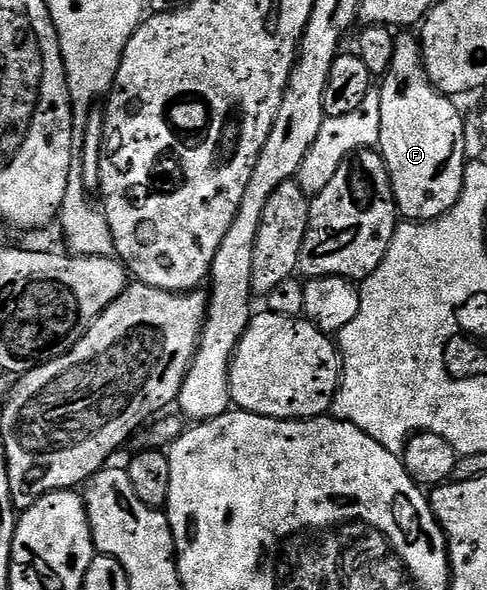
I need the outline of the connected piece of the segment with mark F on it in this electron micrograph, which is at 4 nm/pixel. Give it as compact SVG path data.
M410 34L395 35L392 66L388 66L385 76L380 80L380 138L376 148L386 163L399 213L407 221L425 222L440 218L460 198L468 163L466 124L462 121L461 110L454 105L457 103L438 91L428 78L419 37L406 35Z

